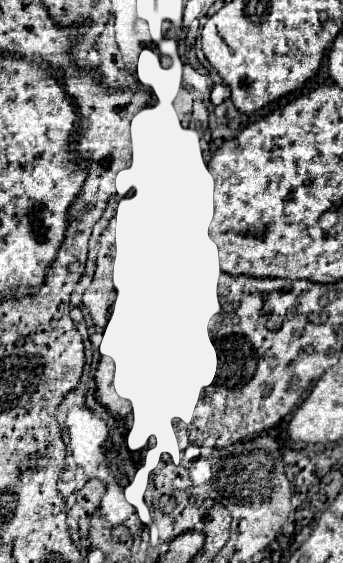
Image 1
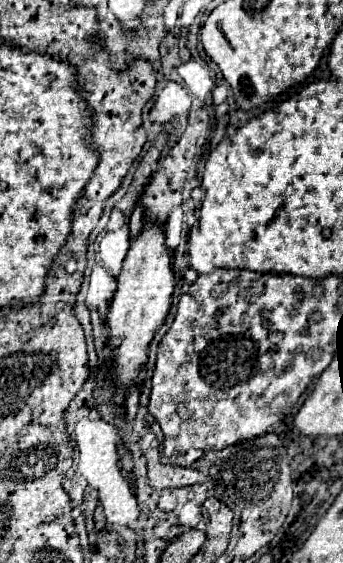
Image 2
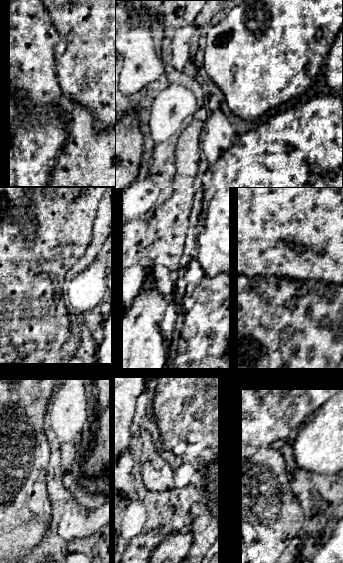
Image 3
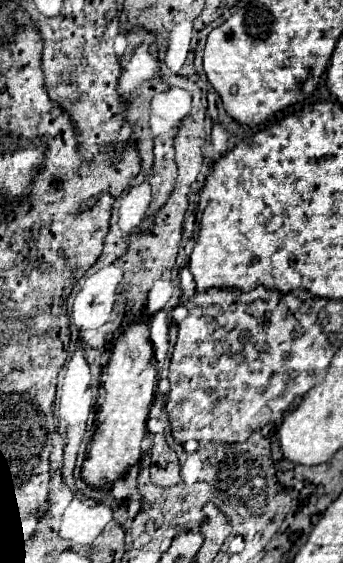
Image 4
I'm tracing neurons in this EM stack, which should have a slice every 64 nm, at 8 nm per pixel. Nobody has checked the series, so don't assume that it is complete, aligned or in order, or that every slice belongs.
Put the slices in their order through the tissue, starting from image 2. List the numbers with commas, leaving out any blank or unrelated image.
2, 1, 3, 4

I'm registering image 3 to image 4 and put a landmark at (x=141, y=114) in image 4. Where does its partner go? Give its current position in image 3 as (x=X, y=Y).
(x=143, y=115)

